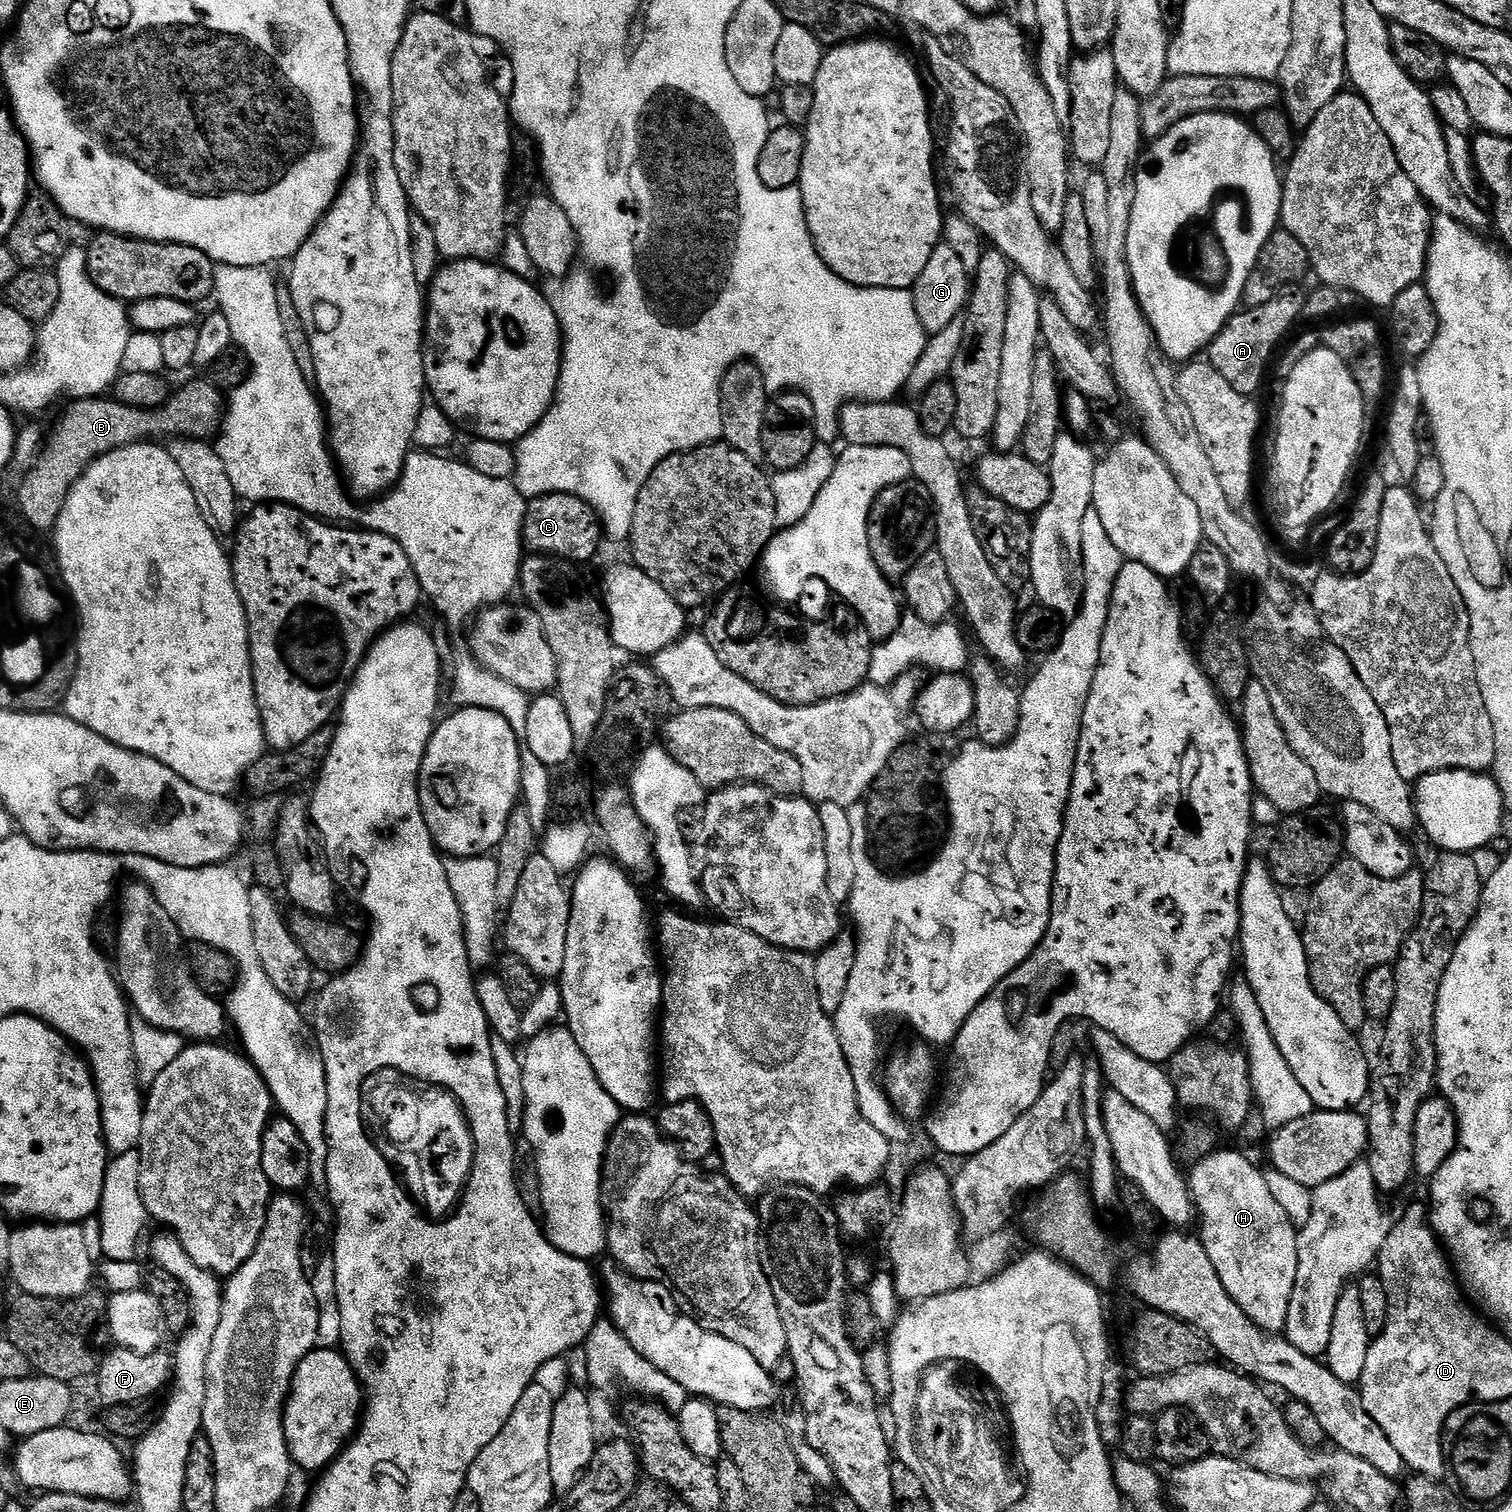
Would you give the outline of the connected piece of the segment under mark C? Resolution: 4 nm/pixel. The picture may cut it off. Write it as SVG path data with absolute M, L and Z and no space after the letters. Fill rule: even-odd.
M546 494L534 496L527 501L522 526L523 547L529 553L542 556L557 556L570 560L577 566L584 566L587 560L596 556L602 541L600 516L582 498L574 494Z

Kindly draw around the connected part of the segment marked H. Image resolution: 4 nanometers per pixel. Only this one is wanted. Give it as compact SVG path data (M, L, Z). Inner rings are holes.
M1217 1150L1202 1162L1191 1165L1186 1179L1198 1213L1198 1224L1200 1220L1200 1241L1204 1243L1206 1254L1210 1254L1210 1262L1214 1262L1214 1270L1218 1270L1218 1278L1222 1278L1222 1286L1230 1298L1242 1306L1250 1322L1269 1334L1283 1333L1294 1282L1298 1278L1298 1228L1286 1218L1286 1210L1274 1202L1274 1194L1270 1194L1270 1186L1266 1186L1265 1173L1259 1172L1240 1152Z

